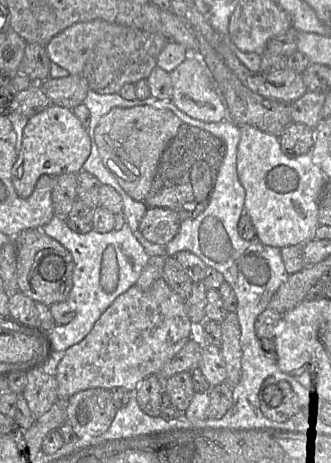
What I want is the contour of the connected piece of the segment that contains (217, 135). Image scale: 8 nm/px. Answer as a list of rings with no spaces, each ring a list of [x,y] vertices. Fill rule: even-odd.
[[[229,119],[212,123],[196,123],[195,126],[182,123],[175,137],[168,144],[160,157],[152,187],[145,202],[135,201],[126,191],[118,193],[123,200],[123,214],[136,239],[150,256],[149,262],[164,267],[168,257],[166,246],[148,241],[140,232],[139,225],[148,208],[168,208],[175,211],[179,218],[194,219],[209,204],[216,186],[216,175],[220,172],[221,182],[224,173],[232,172],[236,167],[233,160],[233,147],[238,148],[240,128]]]

